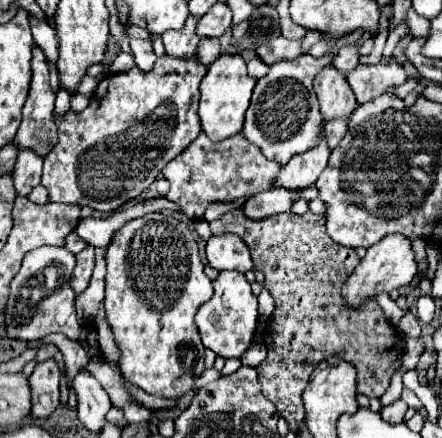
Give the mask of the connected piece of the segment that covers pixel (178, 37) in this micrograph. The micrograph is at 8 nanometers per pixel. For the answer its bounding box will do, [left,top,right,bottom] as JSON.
[162,16,200,58]

